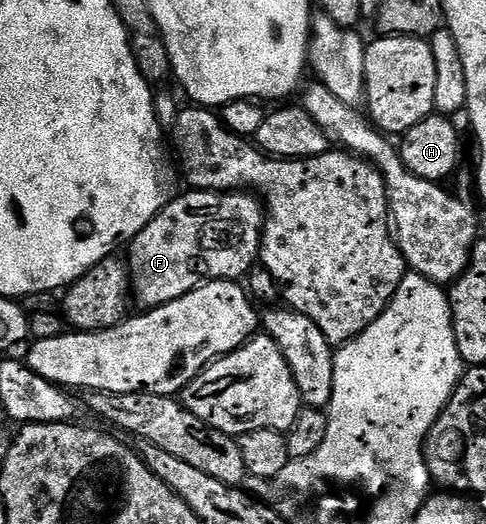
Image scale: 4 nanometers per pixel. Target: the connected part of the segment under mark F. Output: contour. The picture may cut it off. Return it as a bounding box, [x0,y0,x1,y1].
[128,190,264,309]

